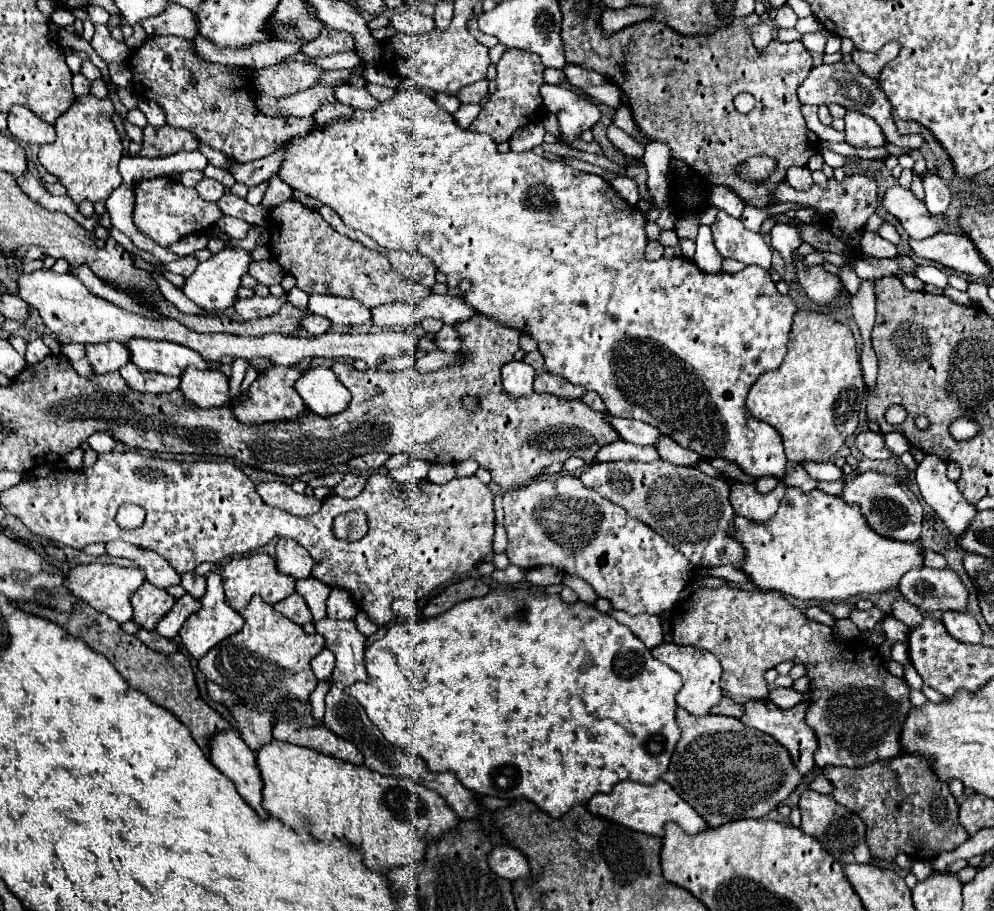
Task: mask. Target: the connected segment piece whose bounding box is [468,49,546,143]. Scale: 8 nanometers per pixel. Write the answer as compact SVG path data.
M506 49L504 55L500 57L498 65L498 77L496 77L496 93L488 97L484 103L480 115L470 123L470 131L476 133L488 133L496 143L508 141L510 135L518 129L528 125L530 121L538 119L538 113L543 108L543 99L540 97L540 85L544 83L542 73L544 65L538 55L526 53L526 51L516 51L516 49Z

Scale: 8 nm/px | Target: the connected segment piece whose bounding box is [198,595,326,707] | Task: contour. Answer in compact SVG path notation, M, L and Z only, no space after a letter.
M254 595L250 605L240 611L246 625L240 633L224 639L210 649L198 667L206 679L232 691L244 705L270 707L286 699L308 701L318 681L312 673L310 661L326 647L322 635L308 635L298 623L280 615L272 605L264 603L260 595Z

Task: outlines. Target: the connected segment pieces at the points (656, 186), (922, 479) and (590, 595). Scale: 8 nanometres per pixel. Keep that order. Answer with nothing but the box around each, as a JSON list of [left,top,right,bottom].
[[644,143,672,209],[916,455,978,539],[562,575,598,603]]

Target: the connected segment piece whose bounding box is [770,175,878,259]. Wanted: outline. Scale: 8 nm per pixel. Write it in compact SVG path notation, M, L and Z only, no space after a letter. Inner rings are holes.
M846 175L844 183L830 177L826 189L820 187L818 183L812 183L810 189L796 191L788 183L782 181L776 187L776 191L772 191L770 201L772 203L796 203L796 205L802 205L806 209L816 209L816 211L824 213L826 217L824 217L822 223L828 225L828 229L834 233L834 237L838 237L846 245L844 257L854 259L862 251L860 249L860 239L862 239L862 233L864 233L866 219L872 213L876 213L876 209L878 209L878 183L876 183L876 179L866 177L866 175Z

